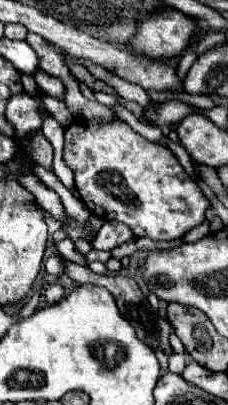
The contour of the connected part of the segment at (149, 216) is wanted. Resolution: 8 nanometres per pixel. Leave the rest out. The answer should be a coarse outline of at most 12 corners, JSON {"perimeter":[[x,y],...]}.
{"perimeter":[[127,122],[65,130],[83,204],[179,240],[209,200]]}

